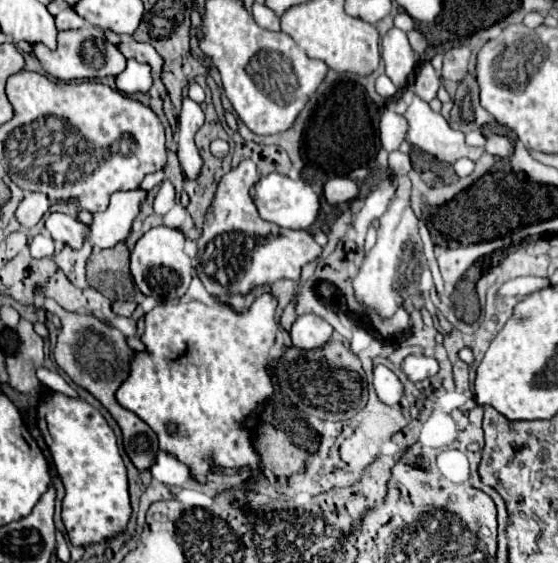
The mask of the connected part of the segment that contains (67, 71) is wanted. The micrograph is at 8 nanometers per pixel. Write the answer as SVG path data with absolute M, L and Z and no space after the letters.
M81 27L73 31L59 31L57 35L57 49L49 49L43 43L31 43L31 49L45 69L45 73L53 75L61 81L71 79L95 79L95 77L107 77L107 75L119 75L125 69L125 57L119 53L119 49L109 43L101 29L97 27Z

